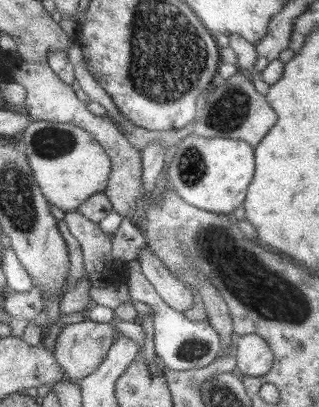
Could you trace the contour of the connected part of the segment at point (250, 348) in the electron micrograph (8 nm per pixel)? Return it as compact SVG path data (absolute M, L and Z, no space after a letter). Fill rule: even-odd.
M262 336L236 337L236 365L246 378L265 376L274 364L274 354Z

